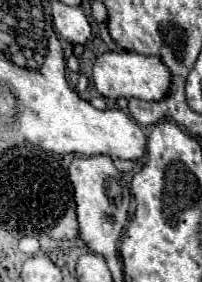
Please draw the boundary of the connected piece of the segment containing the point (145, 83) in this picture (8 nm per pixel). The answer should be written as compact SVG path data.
M106 52L98 56L92 68L92 80L100 96L104 98L140 98L140 100L162 100L170 92L172 74L164 62L156 56L142 56L132 52Z

